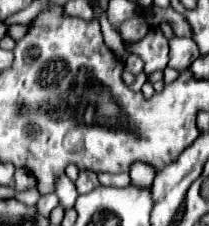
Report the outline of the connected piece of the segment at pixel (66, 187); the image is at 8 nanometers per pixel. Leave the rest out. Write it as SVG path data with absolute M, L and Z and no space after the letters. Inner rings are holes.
M61 173L57 177L57 183L55 183L55 193L59 197L59 203L65 207L65 209L71 209L75 205L75 199L77 199L77 189L75 189L75 183L65 175Z

